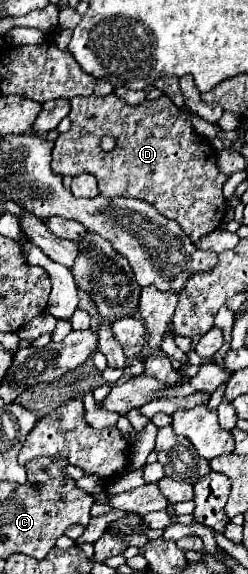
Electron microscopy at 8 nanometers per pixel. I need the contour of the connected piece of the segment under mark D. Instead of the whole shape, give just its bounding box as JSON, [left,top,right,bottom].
[52,94,228,244]

